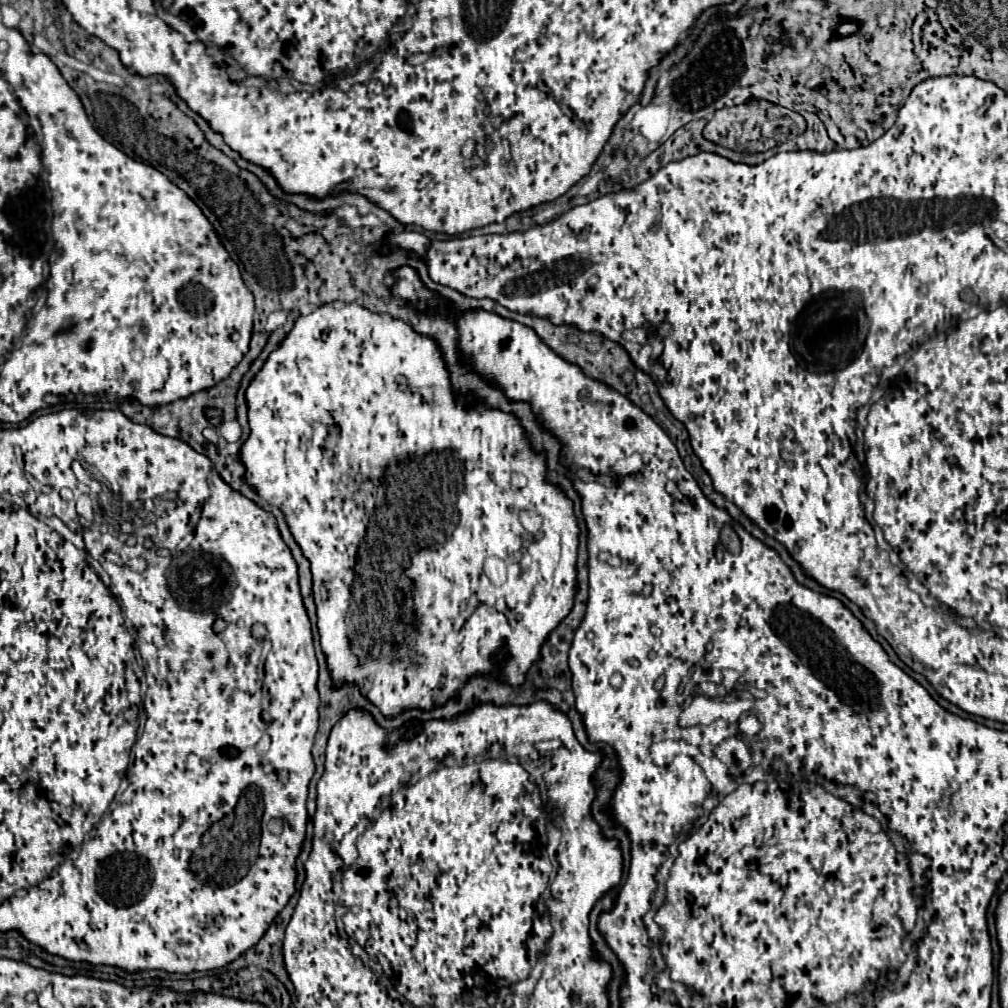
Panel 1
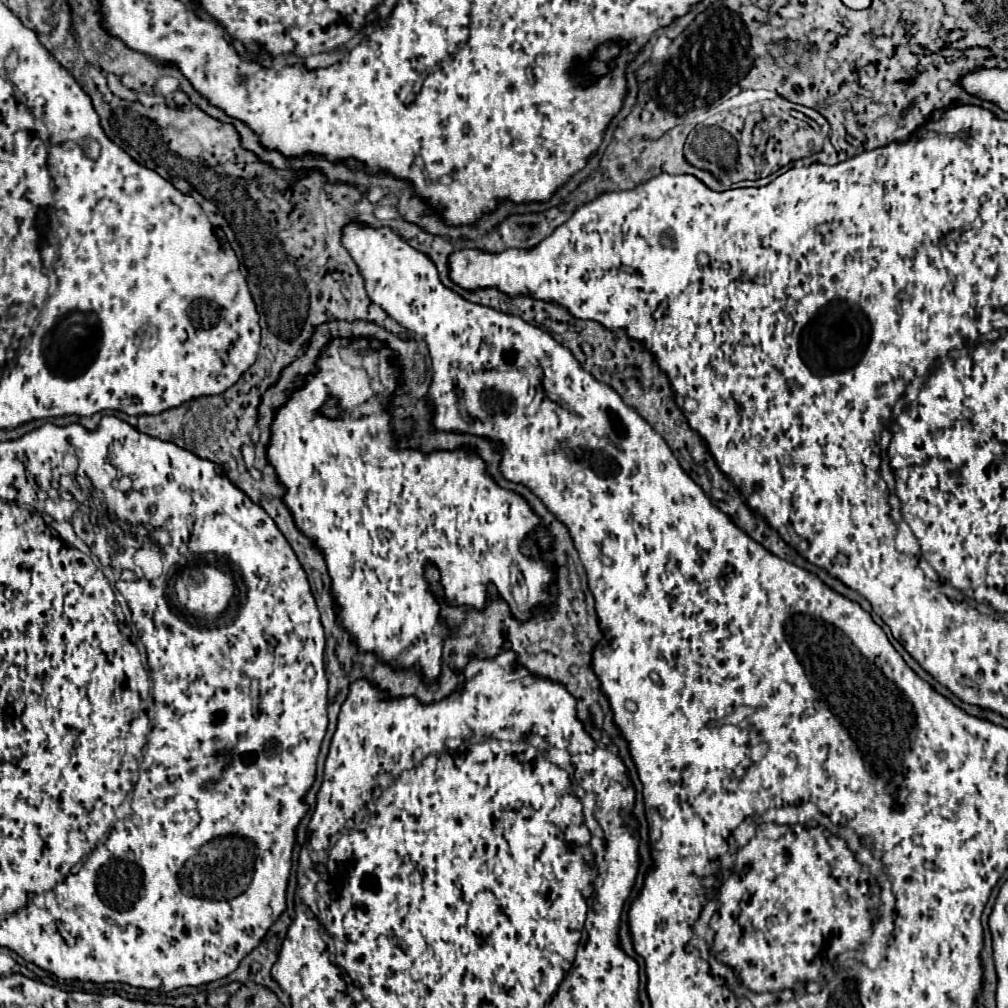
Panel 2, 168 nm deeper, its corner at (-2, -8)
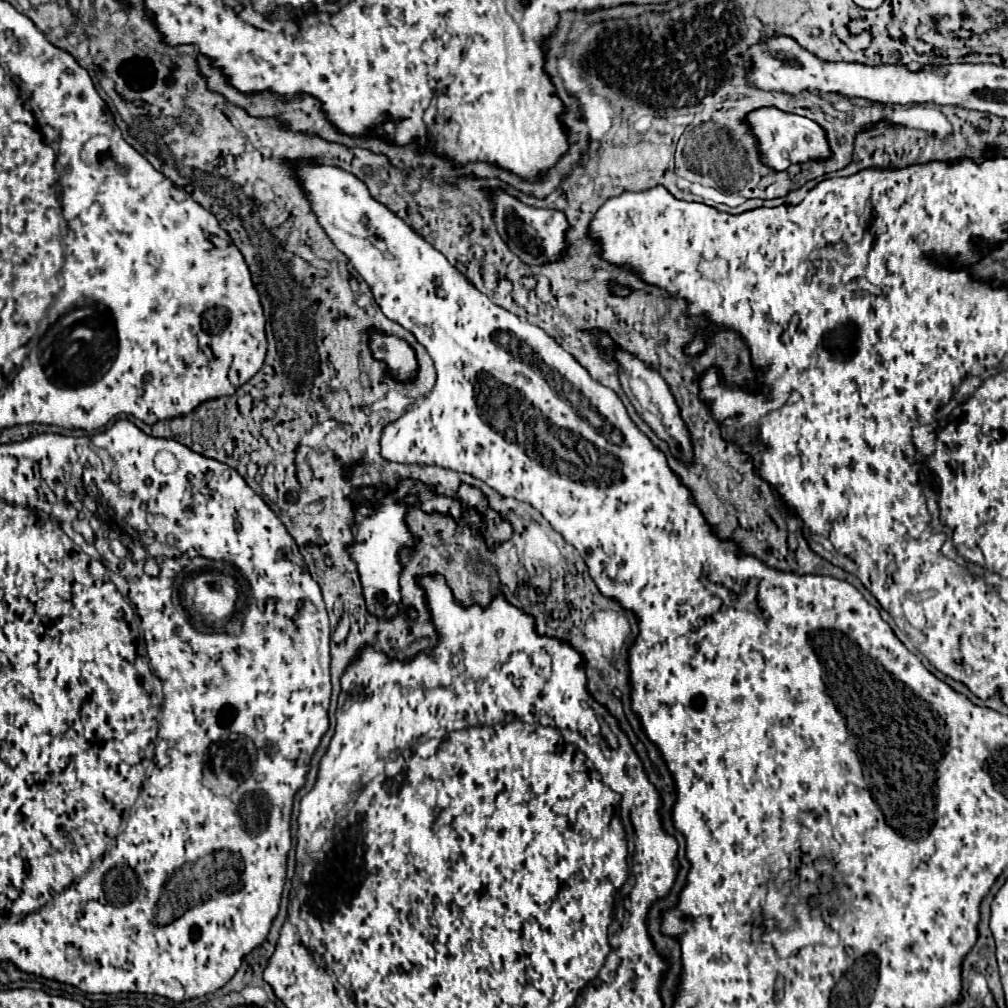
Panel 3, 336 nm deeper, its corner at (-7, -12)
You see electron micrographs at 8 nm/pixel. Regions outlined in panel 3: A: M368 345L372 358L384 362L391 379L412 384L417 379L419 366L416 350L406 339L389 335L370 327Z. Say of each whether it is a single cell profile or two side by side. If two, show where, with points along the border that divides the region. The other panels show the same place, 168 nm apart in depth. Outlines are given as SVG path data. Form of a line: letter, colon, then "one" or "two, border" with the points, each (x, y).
A: one

